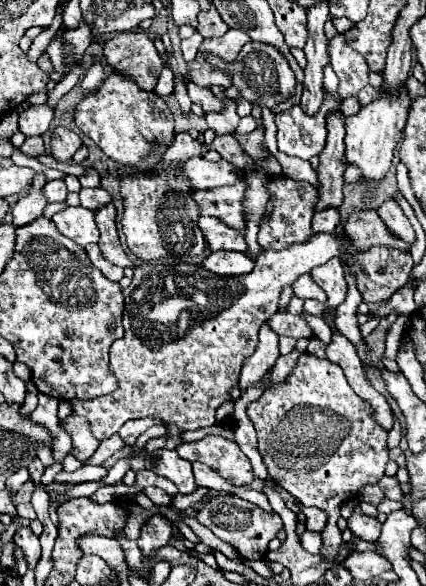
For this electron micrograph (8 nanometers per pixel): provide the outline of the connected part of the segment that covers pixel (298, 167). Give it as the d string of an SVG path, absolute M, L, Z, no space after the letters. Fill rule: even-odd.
M277 150L273 156L279 160L285 176L289 176L289 178L293 178L293 180L303 180L303 182L309 182L309 184L315 184L315 186L319 184L317 172L311 168L309 162L303 162L303 160L299 160L299 158L285 156L285 154L281 154L279 150Z

